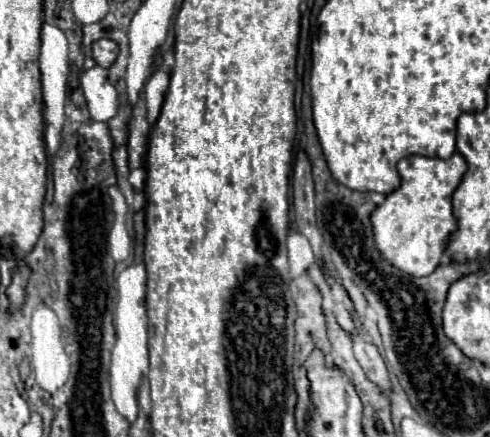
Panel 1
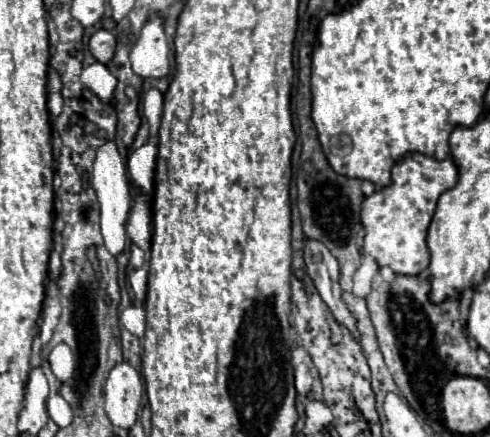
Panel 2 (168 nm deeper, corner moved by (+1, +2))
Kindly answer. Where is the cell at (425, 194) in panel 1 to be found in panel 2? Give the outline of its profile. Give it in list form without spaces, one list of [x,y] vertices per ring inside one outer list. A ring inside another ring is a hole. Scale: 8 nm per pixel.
[[[406,153],[392,169],[392,183],[376,189],[362,201],[364,253],[374,257],[378,267],[390,267],[398,275],[418,275],[428,269],[430,253],[426,247],[428,225],[438,197],[456,185],[458,169],[452,159],[432,159],[422,153]]]

